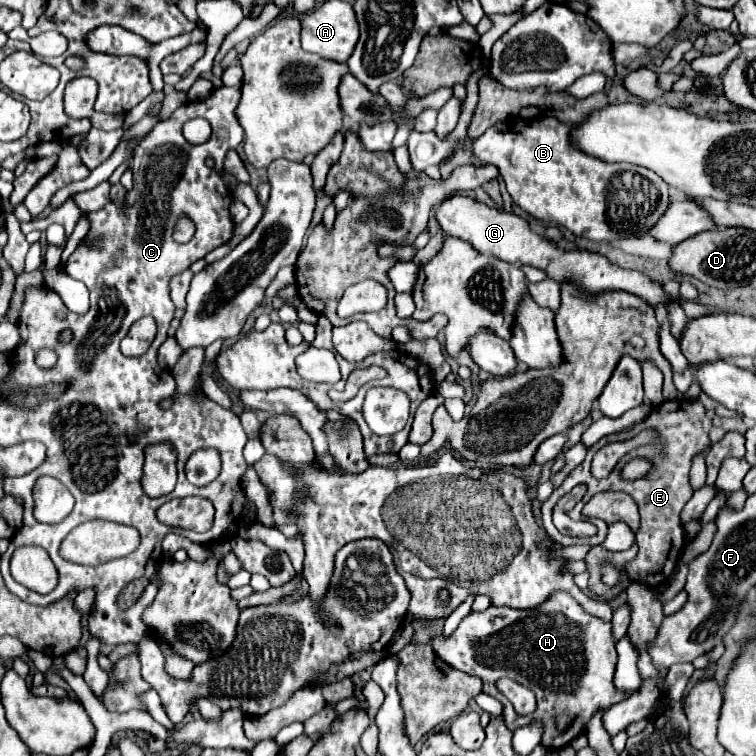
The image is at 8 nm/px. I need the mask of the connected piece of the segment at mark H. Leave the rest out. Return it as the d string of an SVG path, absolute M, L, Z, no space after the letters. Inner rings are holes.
M556 593L548 605L540 605L540 609L510 609L510 607L488 607L486 611L472 611L468 613L458 629L450 635L444 637L444 633L438 633L432 637L432 649L438 659L444 663L464 671L478 675L484 685L484 693L490 697L500 699L504 705L506 699L504 695L498 693L496 689L496 679L500 677L510 677L516 679L518 683L524 683L536 693L536 711L530 715L518 715L512 713L514 707L504 707L504 723L510 731L516 731L518 727L540 719L544 723L544 737L542 745L560 749L562 745L568 745L574 737L584 731L586 721L598 711L598 709L608 709L614 703L622 701L630 693L620 693L612 685L612 675L614 675L614 665L616 665L616 649L614 649L614 639L612 639L612 629L610 623L600 621L598 617L592 617L584 613L584 609L568 595L568 593Z

